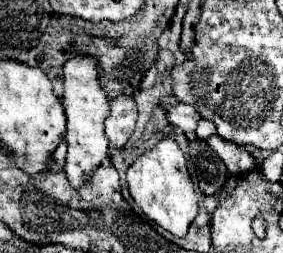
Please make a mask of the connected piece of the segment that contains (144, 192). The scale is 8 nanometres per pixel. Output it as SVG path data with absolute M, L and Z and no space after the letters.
M164 137L156 143L150 151L140 155L126 173L128 189L132 199L140 205L146 217L156 221L160 227L168 229L170 233L184 237L190 223L198 213L198 197L194 193L194 185L186 167L184 153L180 151L178 143L172 137Z

